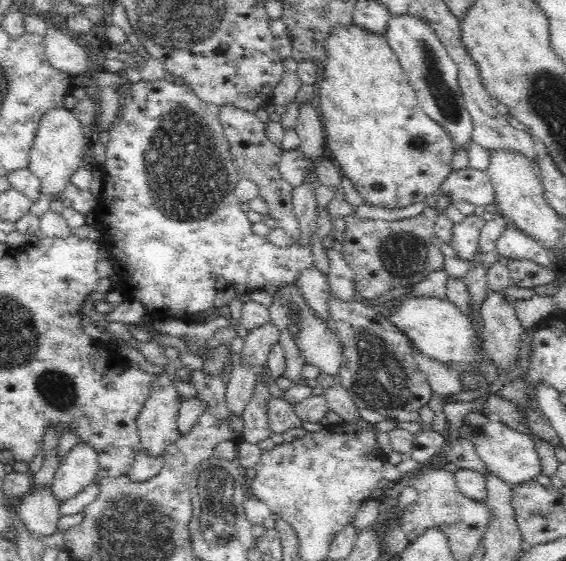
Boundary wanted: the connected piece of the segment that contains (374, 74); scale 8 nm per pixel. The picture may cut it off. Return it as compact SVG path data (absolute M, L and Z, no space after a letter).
M355 24L336 27L326 38L327 60L323 82L317 85L319 110L327 126L327 154L339 165L364 203L375 208L399 210L437 195L441 184L452 172L450 166L455 144L439 123L434 122L417 104L416 94L386 37L365 31Z

